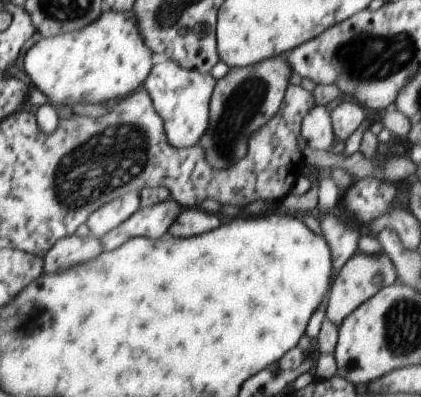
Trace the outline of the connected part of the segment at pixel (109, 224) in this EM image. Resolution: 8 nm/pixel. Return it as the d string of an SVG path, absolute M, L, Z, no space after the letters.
M131 192L100 207L87 220L89 233L102 238L142 208L140 192Z

